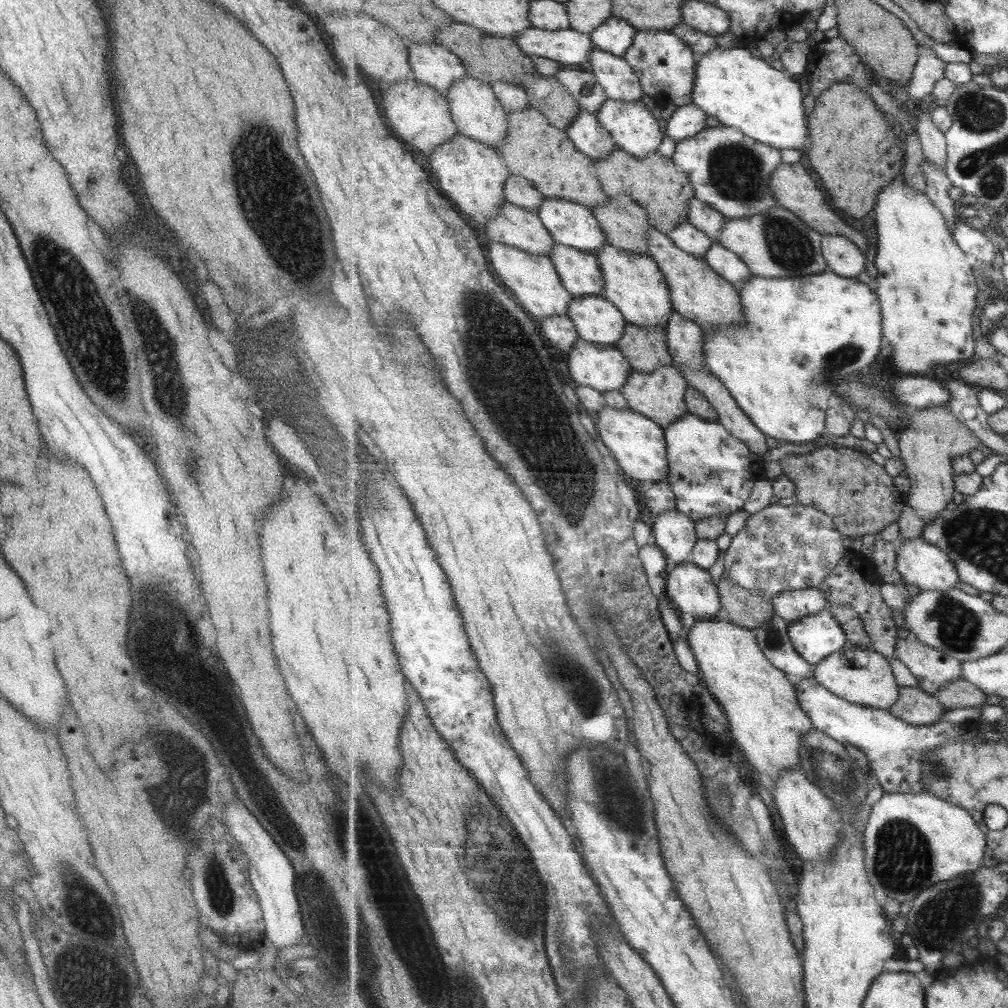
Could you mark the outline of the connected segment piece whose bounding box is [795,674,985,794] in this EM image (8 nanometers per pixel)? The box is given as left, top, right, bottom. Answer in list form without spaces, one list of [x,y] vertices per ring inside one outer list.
[[[815,674],[801,679],[795,685],[799,704],[811,717],[816,730],[825,732],[841,744],[851,744],[866,752],[876,779],[887,793],[928,792],[922,781],[922,760],[926,759],[930,750],[936,749],[945,741],[959,740],[960,737],[963,740],[985,740],[985,725],[981,720],[958,725],[945,721],[932,725],[913,725],[895,716],[890,710],[866,707],[837,696],[819,683]]]

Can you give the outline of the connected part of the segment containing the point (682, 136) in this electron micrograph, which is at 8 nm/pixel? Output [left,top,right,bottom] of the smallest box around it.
[665,104,707,144]

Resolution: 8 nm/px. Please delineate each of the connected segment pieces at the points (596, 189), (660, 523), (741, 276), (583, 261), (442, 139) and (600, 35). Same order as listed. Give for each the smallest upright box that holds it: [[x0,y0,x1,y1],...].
[[498,108,610,208],[653,508,700,567],[705,242,751,291],[551,243,606,296],[384,79,458,154],[591,17,637,57]]

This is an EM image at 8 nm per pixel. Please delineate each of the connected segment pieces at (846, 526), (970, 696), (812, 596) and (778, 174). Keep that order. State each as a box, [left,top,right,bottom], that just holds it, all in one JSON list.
[[780,441,906,537],[935,677,987,710],[772,588,829,624],[770,163,869,254]]

